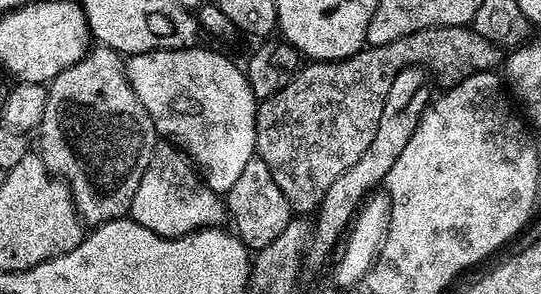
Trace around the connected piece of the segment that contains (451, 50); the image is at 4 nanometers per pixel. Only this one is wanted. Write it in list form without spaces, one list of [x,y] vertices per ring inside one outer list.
[[[440,25],[420,29],[419,31],[412,32],[411,35],[401,36],[399,39],[391,40],[386,44],[366,46],[355,56],[351,56],[346,60],[308,62],[297,72],[294,72],[286,80],[284,86],[277,90],[273,96],[262,100],[258,104],[256,113],[256,156],[263,159],[267,164],[267,167],[270,168],[275,183],[278,184],[280,191],[285,195],[288,205],[292,207],[293,211],[299,215],[305,215],[301,213],[307,212],[310,214],[321,204],[323,195],[326,193],[327,188],[331,187],[335,179],[337,179],[348,167],[351,167],[351,165],[355,163],[355,160],[359,159],[359,155],[361,155],[363,151],[367,151],[367,146],[371,143],[376,128],[379,127],[379,118],[383,113],[383,103],[386,102],[386,93],[389,90],[389,85],[394,82],[395,76],[398,75],[399,71],[405,68],[414,67],[422,67],[431,71],[433,69],[439,73],[445,74],[444,86],[449,88],[457,85],[458,82],[469,77],[472,73],[494,70],[497,67],[495,65],[497,63],[499,65],[503,59],[503,53],[501,57],[501,53],[497,48],[499,47],[496,42],[477,34],[477,32],[470,26]]]

